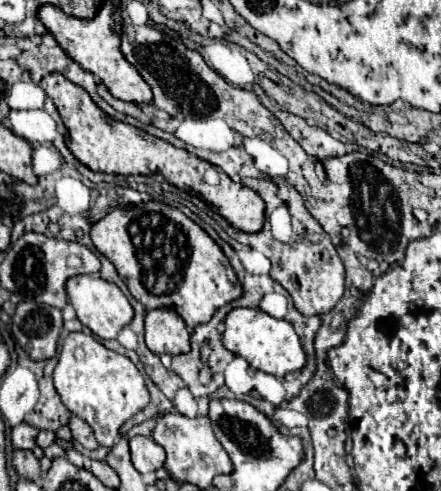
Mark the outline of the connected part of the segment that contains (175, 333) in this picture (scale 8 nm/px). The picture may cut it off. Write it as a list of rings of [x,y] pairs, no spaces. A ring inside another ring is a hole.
[[[154,308],[146,312],[146,346],[154,354],[190,352],[190,334],[184,320],[172,308]]]

